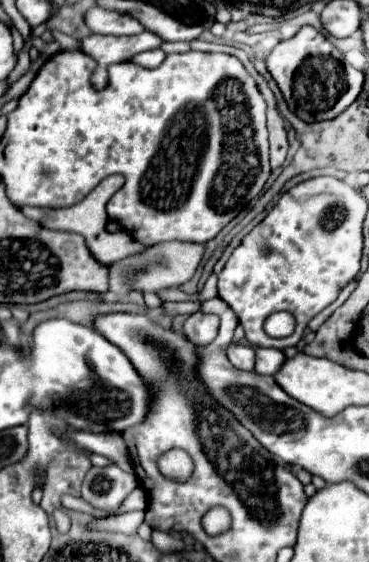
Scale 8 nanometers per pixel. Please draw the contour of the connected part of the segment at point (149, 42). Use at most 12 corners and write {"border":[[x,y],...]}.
{"border":[[151,31],[133,37],[89,35],[83,51],[97,61],[90,77],[96,90],[108,83],[107,65],[161,47]]}

